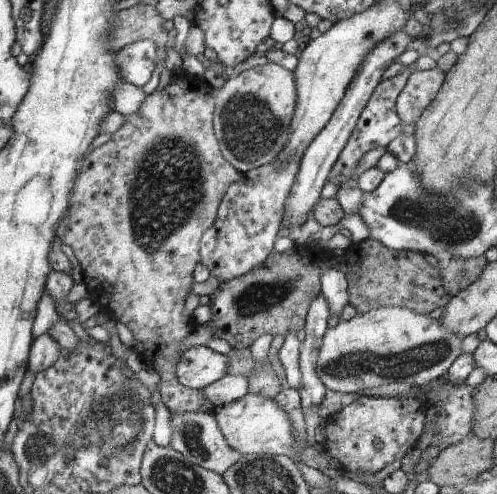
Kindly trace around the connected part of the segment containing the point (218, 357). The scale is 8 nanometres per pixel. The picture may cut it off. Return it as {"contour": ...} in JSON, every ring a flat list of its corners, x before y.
{"contour":[[197,345,182,354,176,371,185,386,202,389,228,374,228,356,207,345]]}

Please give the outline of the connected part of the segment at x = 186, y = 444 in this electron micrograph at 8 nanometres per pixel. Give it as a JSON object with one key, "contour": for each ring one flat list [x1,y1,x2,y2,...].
{"contour":[[199,411,179,414,171,412,171,416,173,438,170,446,185,458,191,460,193,464,219,474,225,474,242,457,242,454,231,448,231,445,227,442,215,413]]}

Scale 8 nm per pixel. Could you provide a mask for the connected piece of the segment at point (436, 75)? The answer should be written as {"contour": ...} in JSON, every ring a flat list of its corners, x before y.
{"contour":[[437,67,427,70,411,70,404,84,402,95,396,98,396,113,406,124,415,125,421,113,433,104,440,93,447,73]]}

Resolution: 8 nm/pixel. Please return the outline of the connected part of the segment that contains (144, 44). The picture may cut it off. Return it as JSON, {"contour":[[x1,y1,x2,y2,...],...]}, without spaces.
{"contour":[[147,39,122,48,116,54,122,78,138,87,147,84,157,68,157,47,153,39]]}

